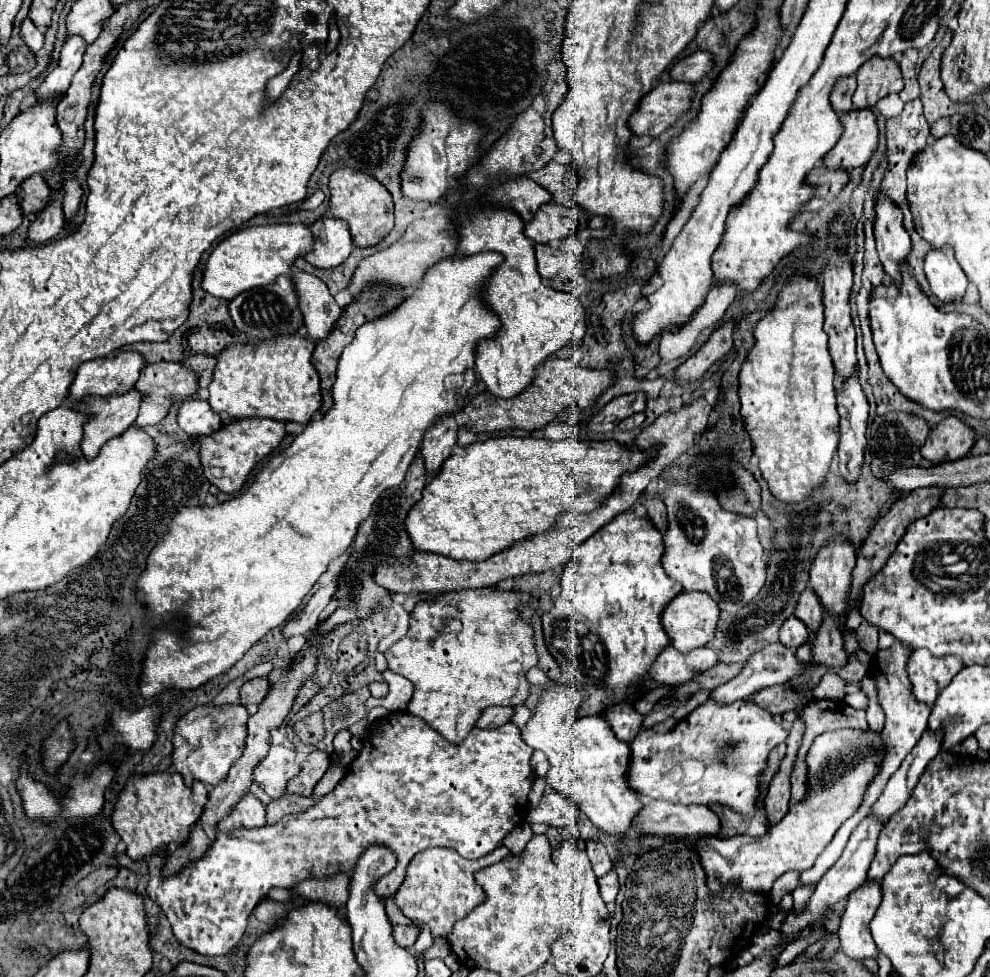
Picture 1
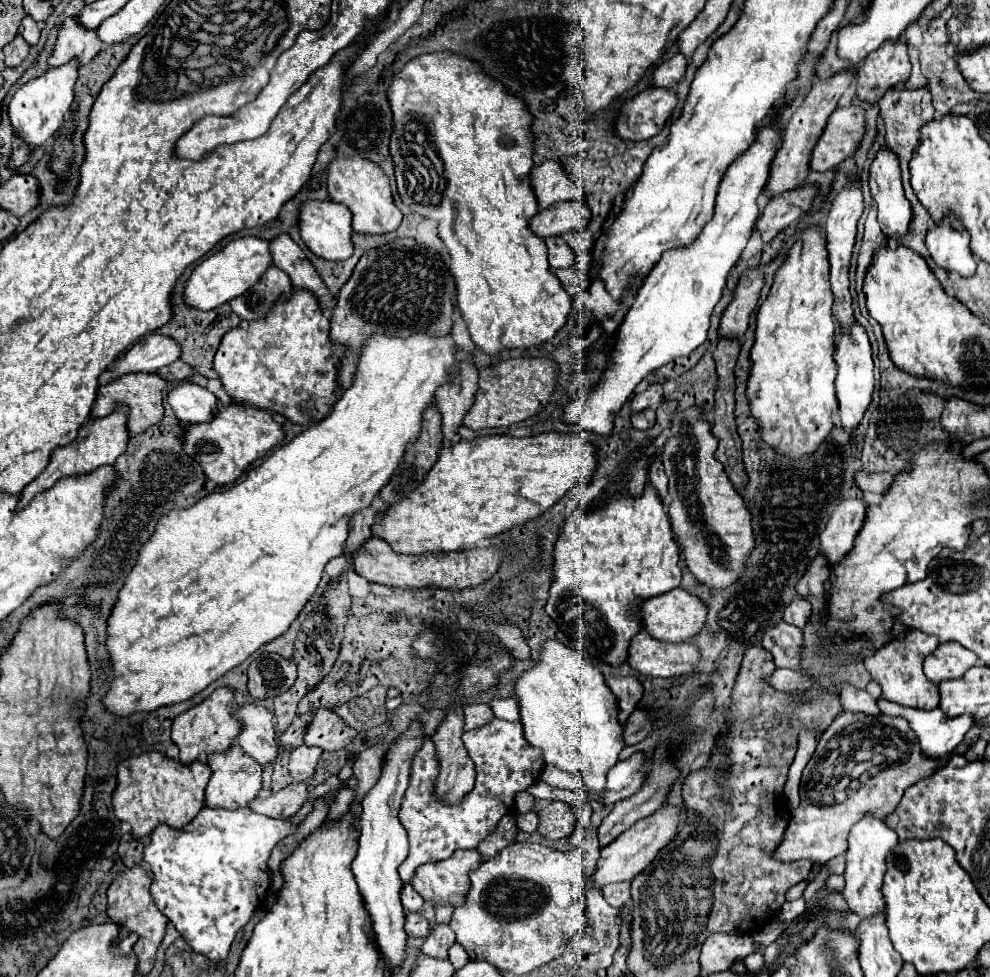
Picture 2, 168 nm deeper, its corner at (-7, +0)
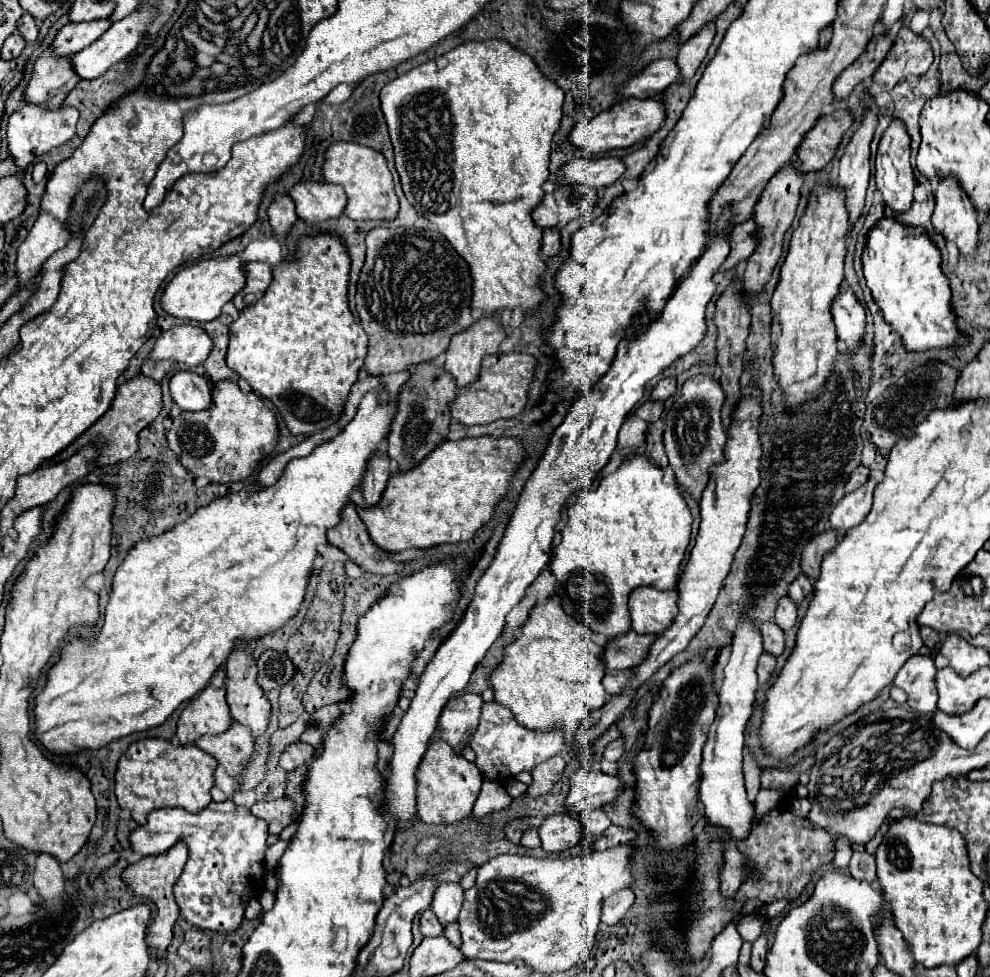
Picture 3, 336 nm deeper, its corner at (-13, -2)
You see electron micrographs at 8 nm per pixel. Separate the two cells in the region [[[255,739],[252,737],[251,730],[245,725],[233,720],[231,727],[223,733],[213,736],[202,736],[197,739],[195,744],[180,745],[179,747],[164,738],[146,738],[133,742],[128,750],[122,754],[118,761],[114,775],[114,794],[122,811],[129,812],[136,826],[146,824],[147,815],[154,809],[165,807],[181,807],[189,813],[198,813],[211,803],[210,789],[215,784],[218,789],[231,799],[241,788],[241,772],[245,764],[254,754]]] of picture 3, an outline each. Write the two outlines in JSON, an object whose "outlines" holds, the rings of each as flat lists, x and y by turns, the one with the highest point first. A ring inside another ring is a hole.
{"outlines":[[[233,720,223,733,202,736,195,741,196,747,210,754,217,762,214,781,218,789,231,799,241,788,241,772,254,754,255,739,251,730]],[[146,738,133,742,118,761,114,775,114,794,122,811,129,812,136,826,146,824,147,815,154,809,165,807,181,807,189,813,198,813,211,803,210,789,215,784,214,771,217,762,210,754,202,752,196,744,180,745,179,747,164,738]]]}

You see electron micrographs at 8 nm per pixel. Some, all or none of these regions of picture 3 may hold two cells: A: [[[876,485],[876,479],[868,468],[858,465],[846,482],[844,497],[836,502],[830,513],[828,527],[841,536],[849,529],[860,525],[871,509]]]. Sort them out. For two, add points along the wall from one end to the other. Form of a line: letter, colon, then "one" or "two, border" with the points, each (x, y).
A: two, border (870, 474), (860, 486), (845, 493)

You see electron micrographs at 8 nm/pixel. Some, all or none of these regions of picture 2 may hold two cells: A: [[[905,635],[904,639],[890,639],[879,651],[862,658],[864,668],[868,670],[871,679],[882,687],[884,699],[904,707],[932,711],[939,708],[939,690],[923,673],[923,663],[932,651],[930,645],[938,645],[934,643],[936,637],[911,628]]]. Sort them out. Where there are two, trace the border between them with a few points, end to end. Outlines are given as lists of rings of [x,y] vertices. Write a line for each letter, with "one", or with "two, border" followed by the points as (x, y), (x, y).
A: one

